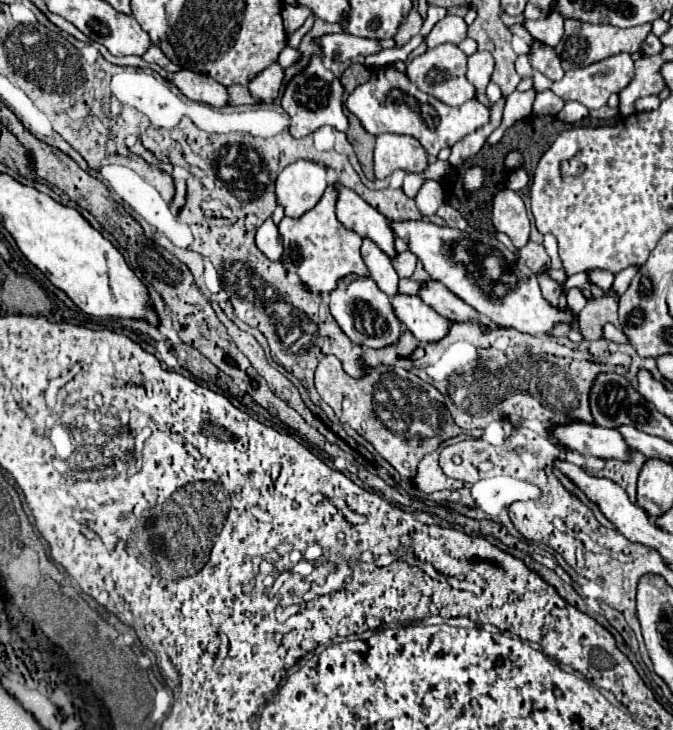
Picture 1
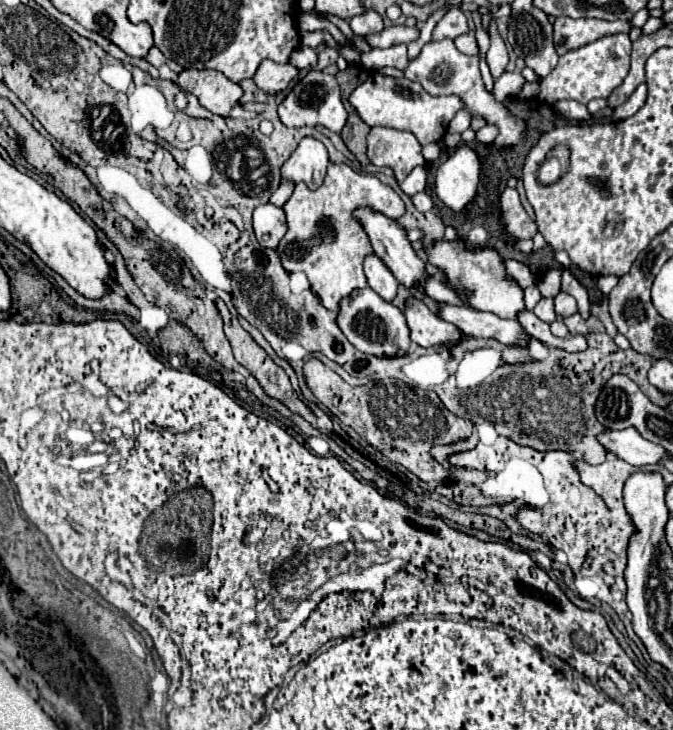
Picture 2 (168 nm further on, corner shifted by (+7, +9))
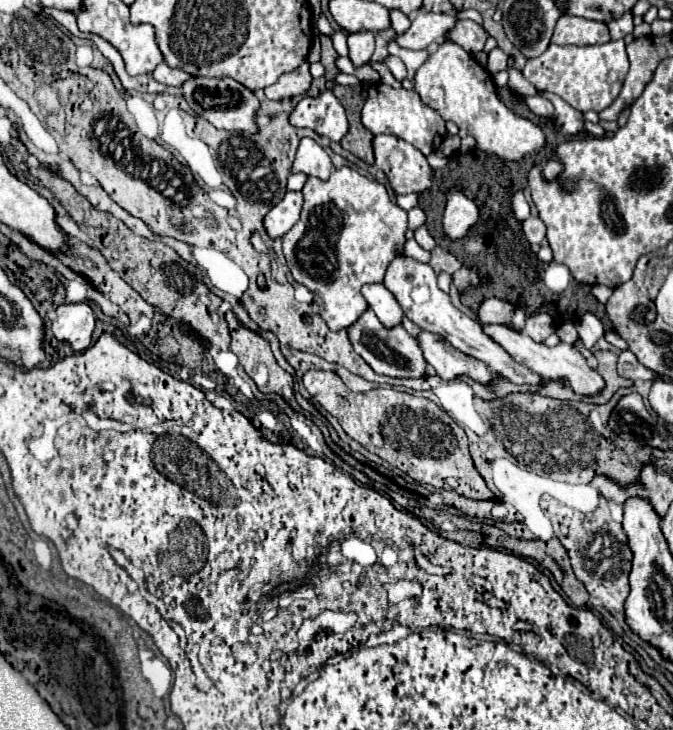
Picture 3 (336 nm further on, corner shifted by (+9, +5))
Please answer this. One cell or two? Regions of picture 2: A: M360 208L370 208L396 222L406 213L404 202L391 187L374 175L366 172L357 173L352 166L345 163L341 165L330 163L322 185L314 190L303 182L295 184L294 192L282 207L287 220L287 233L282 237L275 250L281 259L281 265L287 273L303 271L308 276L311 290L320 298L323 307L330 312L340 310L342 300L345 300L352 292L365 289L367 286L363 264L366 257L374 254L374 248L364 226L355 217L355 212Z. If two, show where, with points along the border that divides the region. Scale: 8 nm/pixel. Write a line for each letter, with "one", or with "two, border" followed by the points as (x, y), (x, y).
A: one

